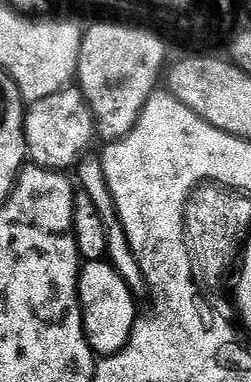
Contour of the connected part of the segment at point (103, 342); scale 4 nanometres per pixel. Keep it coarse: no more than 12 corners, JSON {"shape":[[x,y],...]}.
{"shape":[[83,262],[79,303],[96,355],[135,327],[136,295],[110,262]]}

